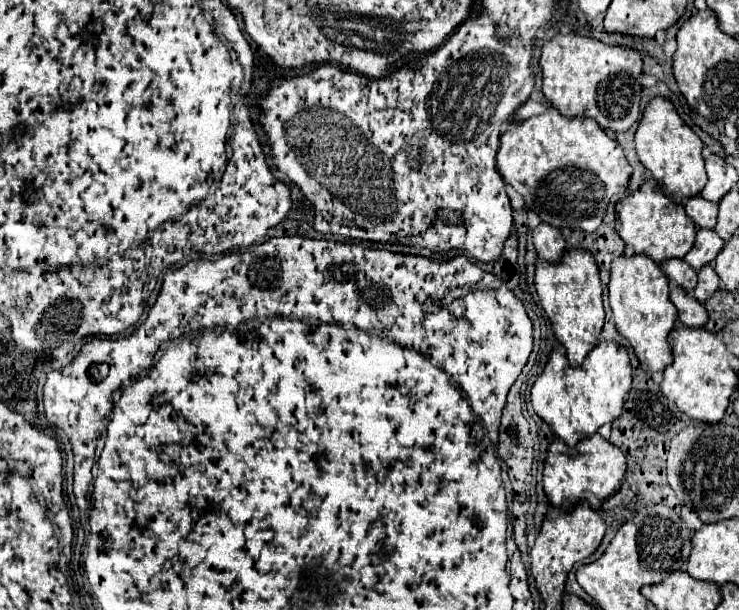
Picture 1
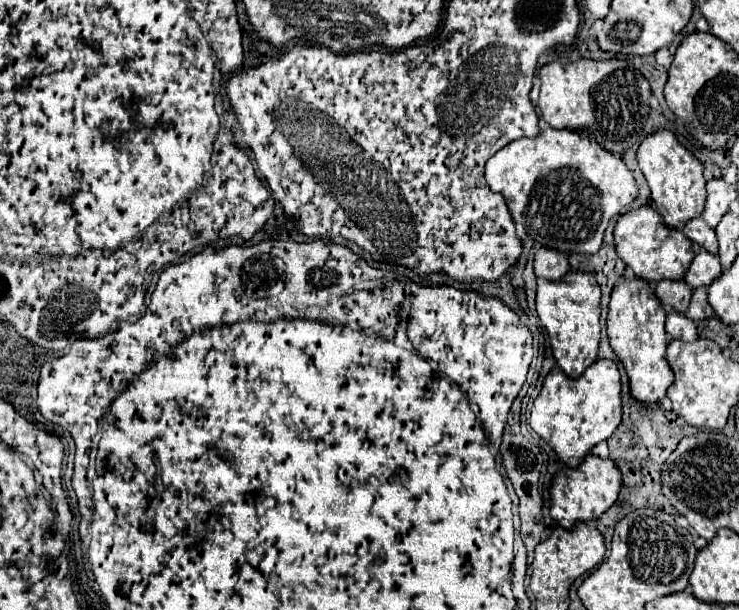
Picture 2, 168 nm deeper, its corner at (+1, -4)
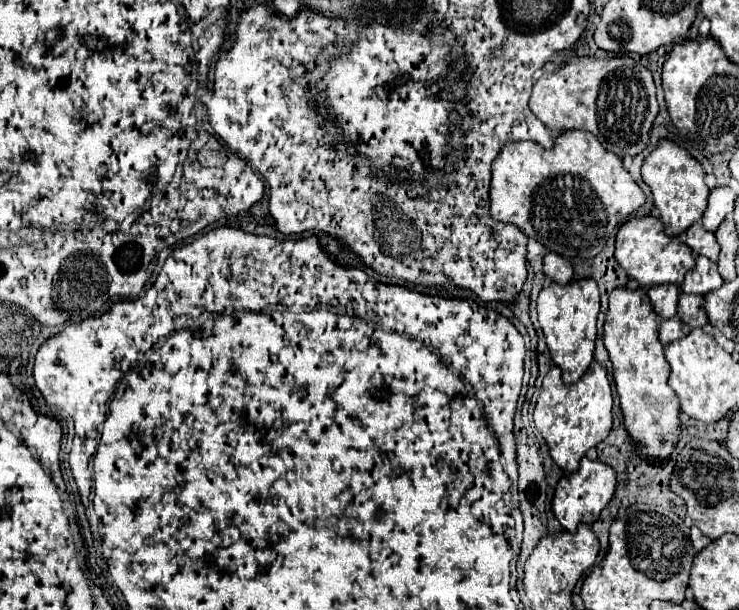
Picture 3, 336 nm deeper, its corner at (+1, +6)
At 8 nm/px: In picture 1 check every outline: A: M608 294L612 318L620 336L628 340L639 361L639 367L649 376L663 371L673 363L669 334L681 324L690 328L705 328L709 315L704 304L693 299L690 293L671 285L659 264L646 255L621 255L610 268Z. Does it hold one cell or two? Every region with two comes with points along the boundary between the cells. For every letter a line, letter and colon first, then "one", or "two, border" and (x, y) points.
A: two, border (671, 285), (668, 295), (669, 300), (677, 311), (678, 322)

